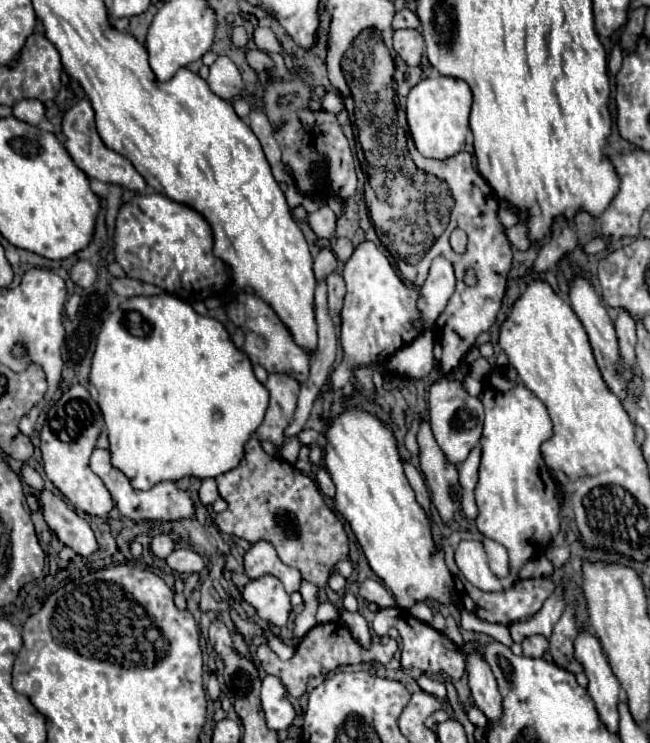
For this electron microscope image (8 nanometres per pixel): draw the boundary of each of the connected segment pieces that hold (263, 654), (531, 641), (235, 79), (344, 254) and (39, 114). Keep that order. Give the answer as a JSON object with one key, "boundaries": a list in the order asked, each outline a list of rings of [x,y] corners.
{"boundaries":[[[[337,620],[337,622],[327,622],[327,624],[317,624],[315,628],[311,628],[305,638],[297,644],[295,654],[289,660],[279,660],[279,656],[267,646],[261,644],[257,646],[257,660],[261,664],[261,668],[267,674],[275,674],[281,678],[281,682],[285,684],[289,696],[299,698],[305,694],[305,686],[309,682],[311,676],[321,676],[321,674],[329,674],[341,666],[359,666],[363,662],[371,660],[371,652],[365,650],[349,632],[349,628]]],[[[529,636],[521,642],[521,646],[523,646],[523,654],[533,656],[533,658],[541,658],[543,652],[549,648],[549,644],[543,636]]],[[[219,56],[213,66],[211,66],[211,74],[207,78],[209,88],[223,100],[233,100],[241,88],[243,88],[243,80],[241,74],[237,70],[237,66],[227,58],[227,56]]],[[[335,238],[335,240],[331,242],[331,250],[333,250],[333,254],[337,256],[337,260],[345,262],[345,260],[353,254],[353,244],[351,244],[351,240],[347,240],[347,238]]],[[[19,100],[19,104],[13,106],[13,116],[35,126],[43,118],[43,104],[39,100]]]]}

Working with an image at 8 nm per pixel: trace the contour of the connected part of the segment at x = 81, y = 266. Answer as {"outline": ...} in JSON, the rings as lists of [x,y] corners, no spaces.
{"outline":[[[79,260],[79,262],[73,266],[73,270],[71,270],[71,280],[73,280],[77,286],[81,286],[81,288],[93,286],[95,278],[97,278],[95,268],[93,268],[87,260]]]}

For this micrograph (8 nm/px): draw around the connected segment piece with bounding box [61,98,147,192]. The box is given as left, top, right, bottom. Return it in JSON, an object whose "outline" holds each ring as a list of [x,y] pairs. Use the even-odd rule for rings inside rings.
{"outline":[[[85,98],[79,100],[75,106],[71,106],[71,108],[63,114],[61,130],[63,130],[63,134],[65,134],[65,148],[67,148],[67,152],[71,154],[71,158],[75,160],[75,164],[77,164],[89,178],[97,178],[97,180],[107,182],[107,184],[117,184],[117,186],[123,186],[123,188],[133,190],[133,192],[143,192],[143,190],[145,190],[147,184],[145,184],[143,176],[133,168],[133,164],[131,164],[125,156],[121,156],[121,154],[109,150],[109,148],[101,142],[101,138],[99,138],[99,134],[97,134],[97,130],[95,130],[95,114],[93,114],[93,108],[91,108],[89,100],[85,100]]]}

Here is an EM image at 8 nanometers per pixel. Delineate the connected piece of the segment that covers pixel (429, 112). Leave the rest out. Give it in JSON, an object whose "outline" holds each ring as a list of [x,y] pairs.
{"outline":[[[425,78],[417,86],[413,86],[407,96],[407,122],[417,150],[425,158],[437,160],[445,160],[457,154],[465,146],[465,136],[469,132],[469,110],[471,90],[467,82],[459,78]]]}

